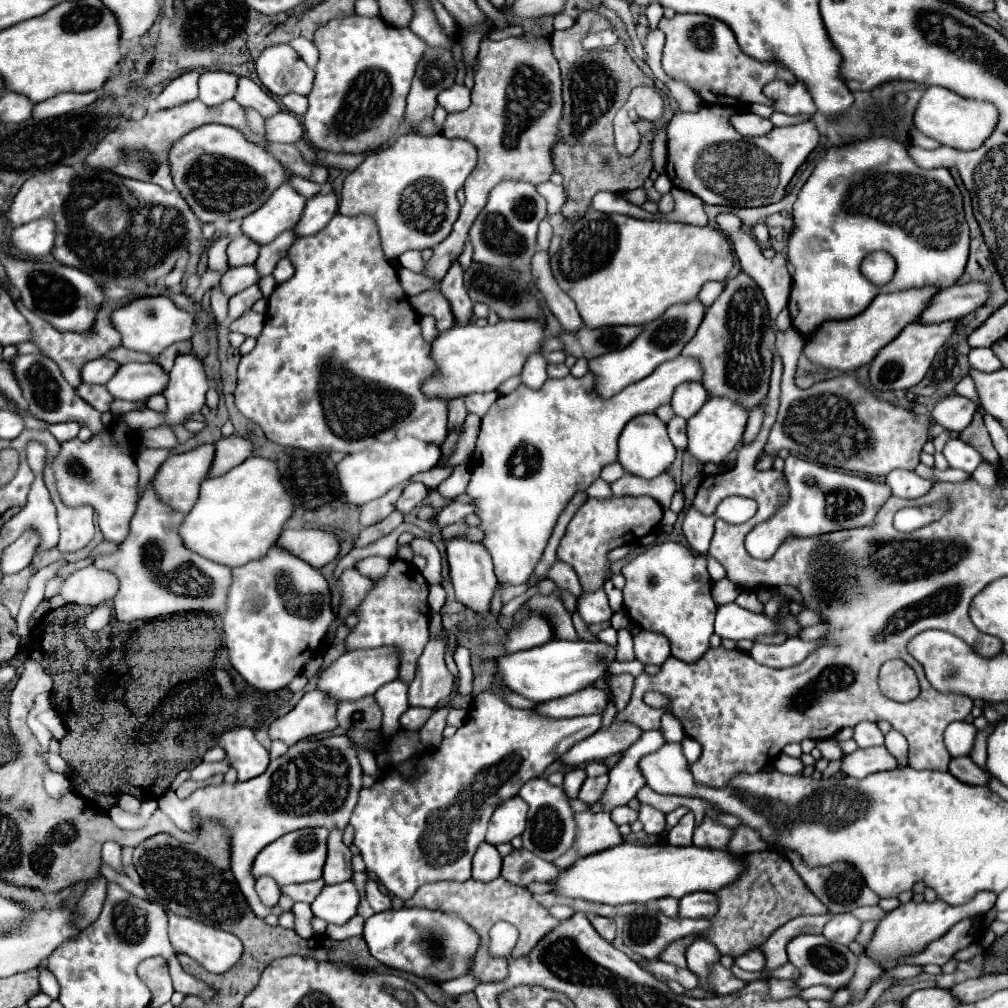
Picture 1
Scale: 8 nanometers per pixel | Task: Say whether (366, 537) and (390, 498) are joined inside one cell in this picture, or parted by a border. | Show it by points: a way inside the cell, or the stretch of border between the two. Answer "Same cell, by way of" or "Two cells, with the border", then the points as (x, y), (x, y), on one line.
Two cells, with the border (362, 527), (372, 526), (373, 524), (380, 522), (381, 520), (383, 520), (383, 518), (386, 518), (391, 512), (393, 512), (393, 510), (396, 509)

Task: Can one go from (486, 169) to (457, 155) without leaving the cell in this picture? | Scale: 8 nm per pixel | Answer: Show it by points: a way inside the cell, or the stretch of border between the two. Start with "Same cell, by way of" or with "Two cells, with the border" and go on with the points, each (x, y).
Two cells, with the border (441, 132), (445, 138), (468, 140), (478, 150), (477, 165), (472, 169), (471, 174), (466, 177), (464, 187)

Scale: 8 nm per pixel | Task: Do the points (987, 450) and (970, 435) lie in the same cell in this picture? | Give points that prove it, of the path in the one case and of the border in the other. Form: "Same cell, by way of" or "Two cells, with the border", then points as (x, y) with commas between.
Same cell, by way of (982, 440)

